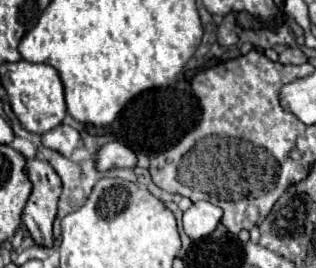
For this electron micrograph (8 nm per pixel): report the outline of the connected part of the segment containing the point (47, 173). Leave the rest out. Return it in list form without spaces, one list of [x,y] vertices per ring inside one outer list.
[[[36,157],[26,159],[24,171],[32,181],[32,193],[26,201],[22,221],[38,245],[50,247],[54,243],[52,221],[56,217],[56,205],[62,191],[60,177],[48,161]]]

